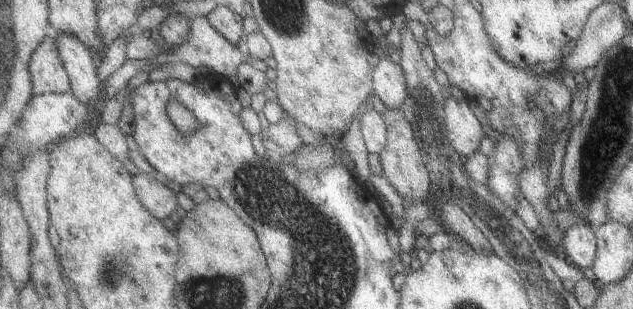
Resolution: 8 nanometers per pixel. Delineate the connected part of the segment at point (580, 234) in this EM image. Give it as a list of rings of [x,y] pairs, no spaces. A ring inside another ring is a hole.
[[[574,223],[561,236],[561,255],[578,268],[586,268],[596,258],[596,233],[586,223]]]

